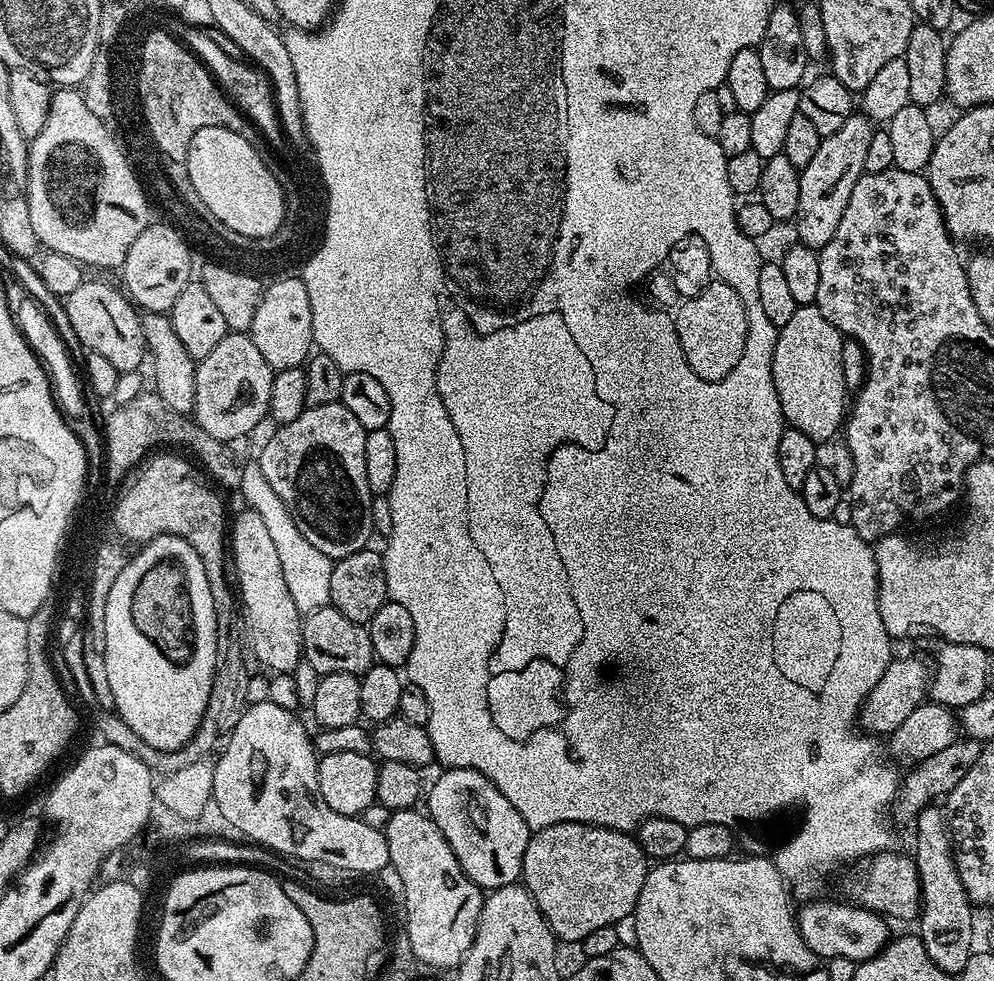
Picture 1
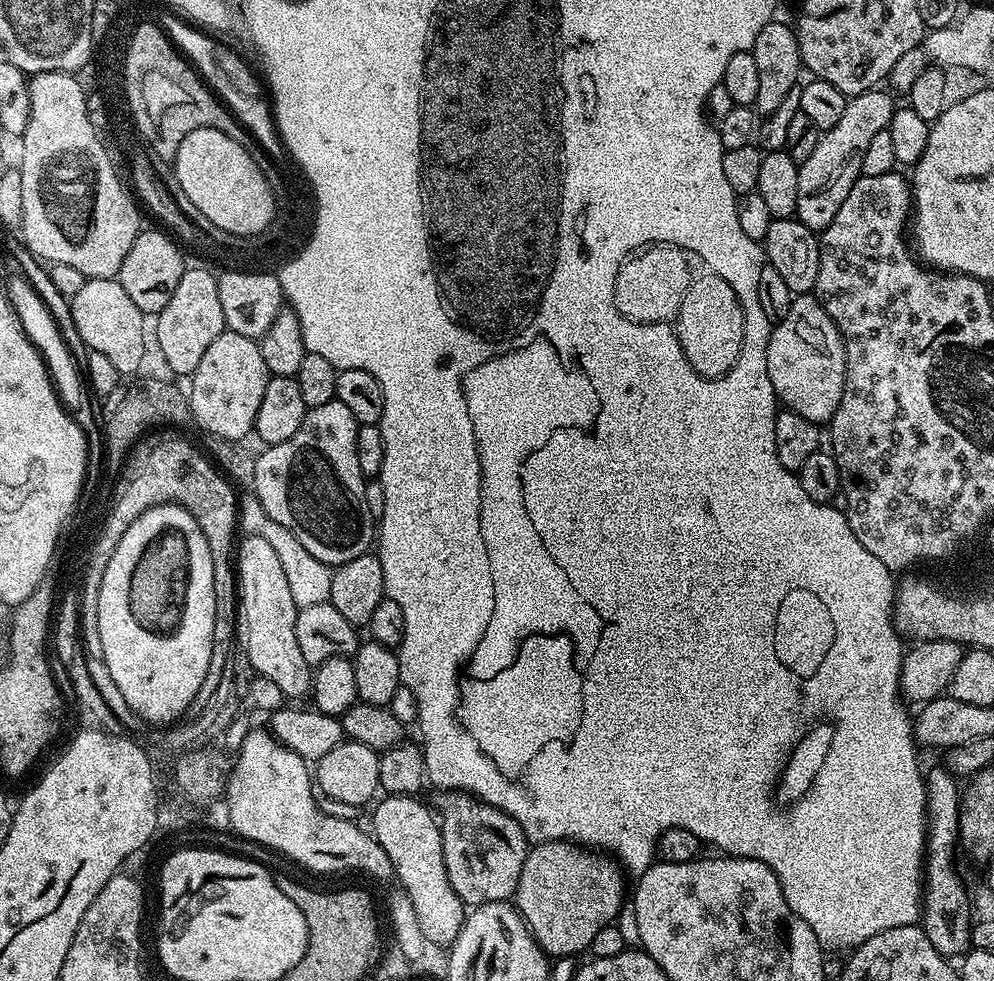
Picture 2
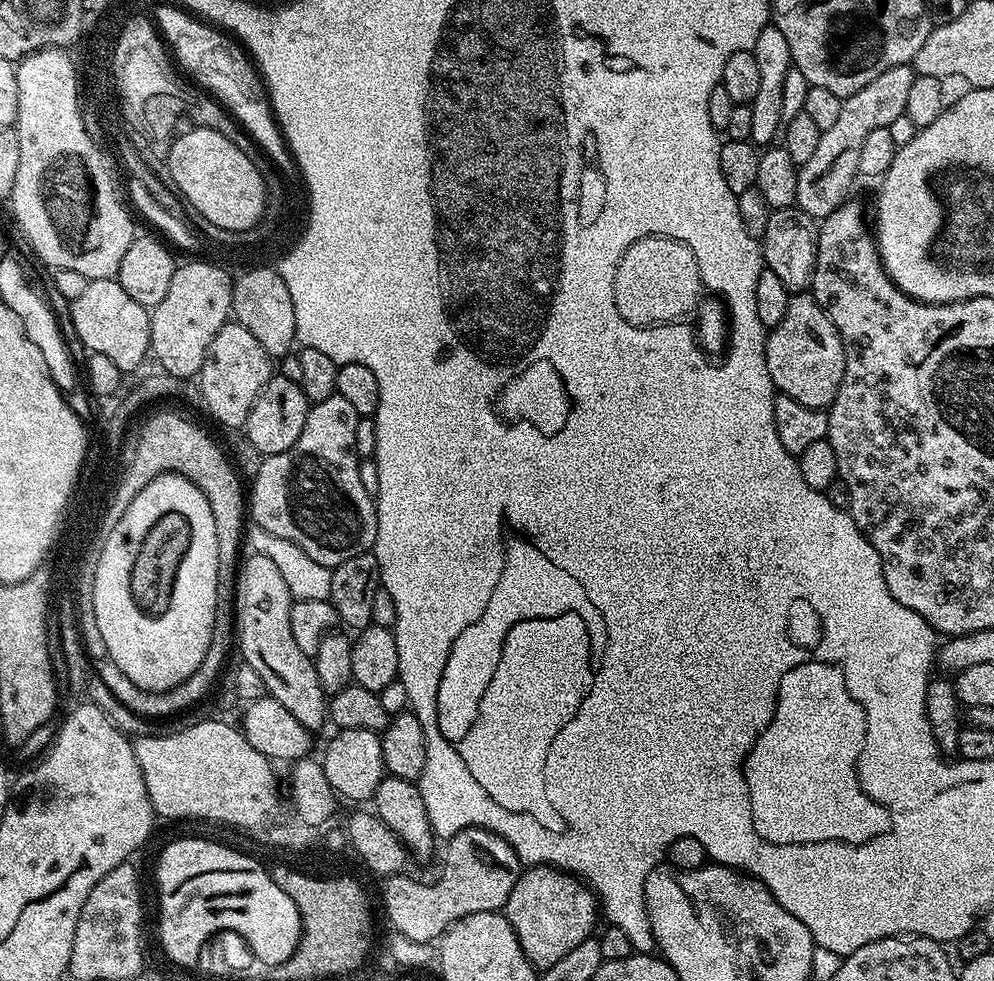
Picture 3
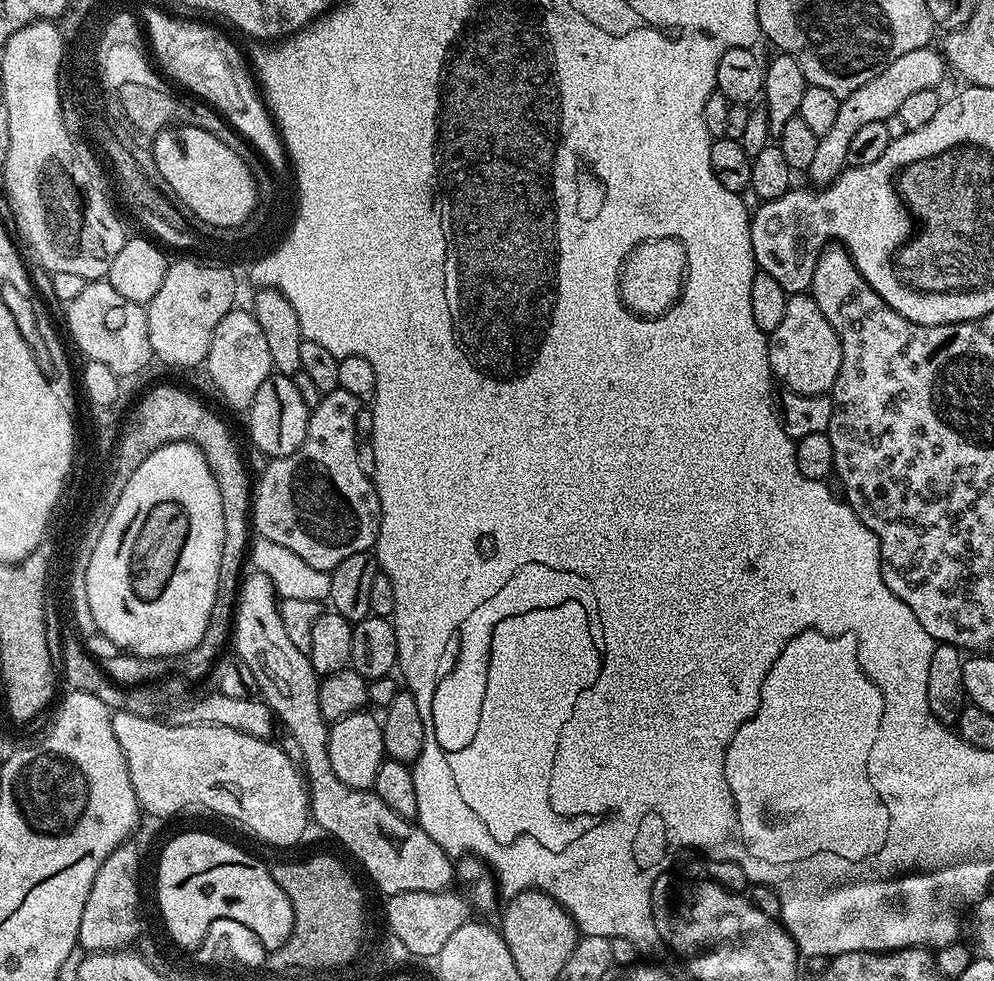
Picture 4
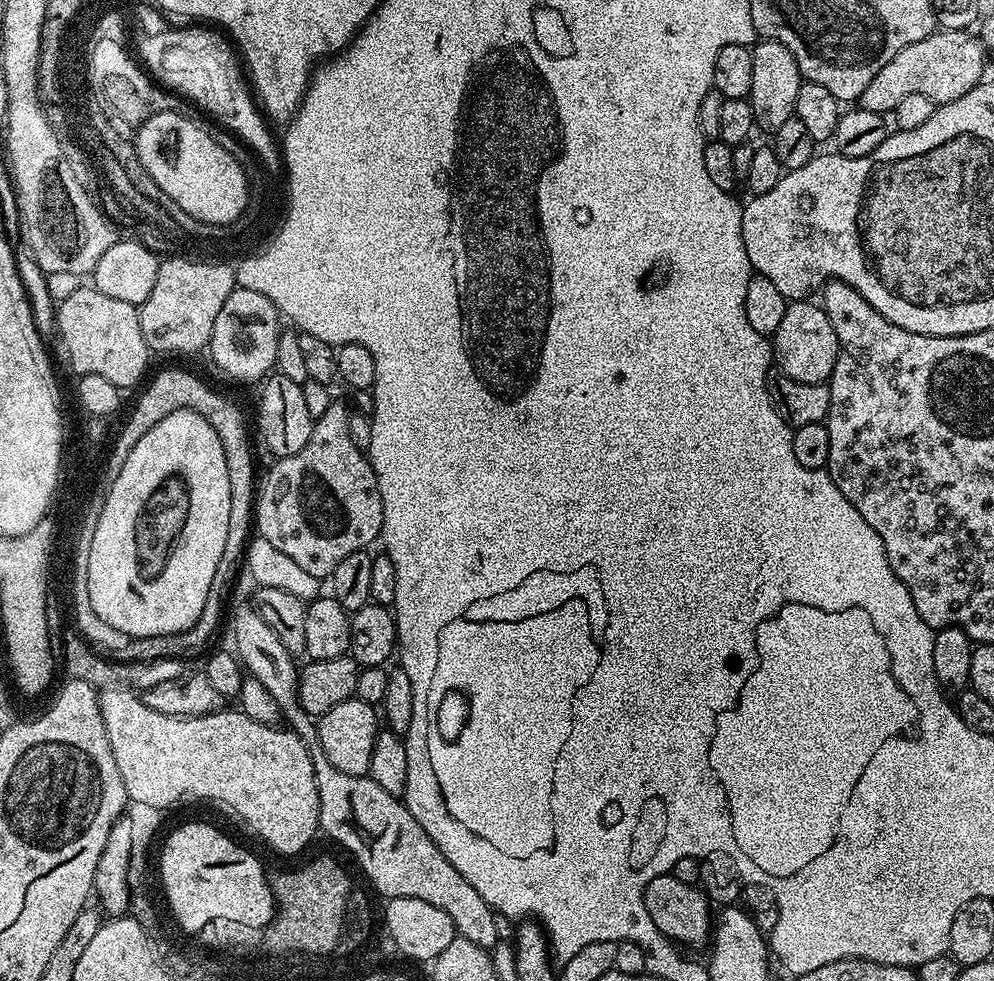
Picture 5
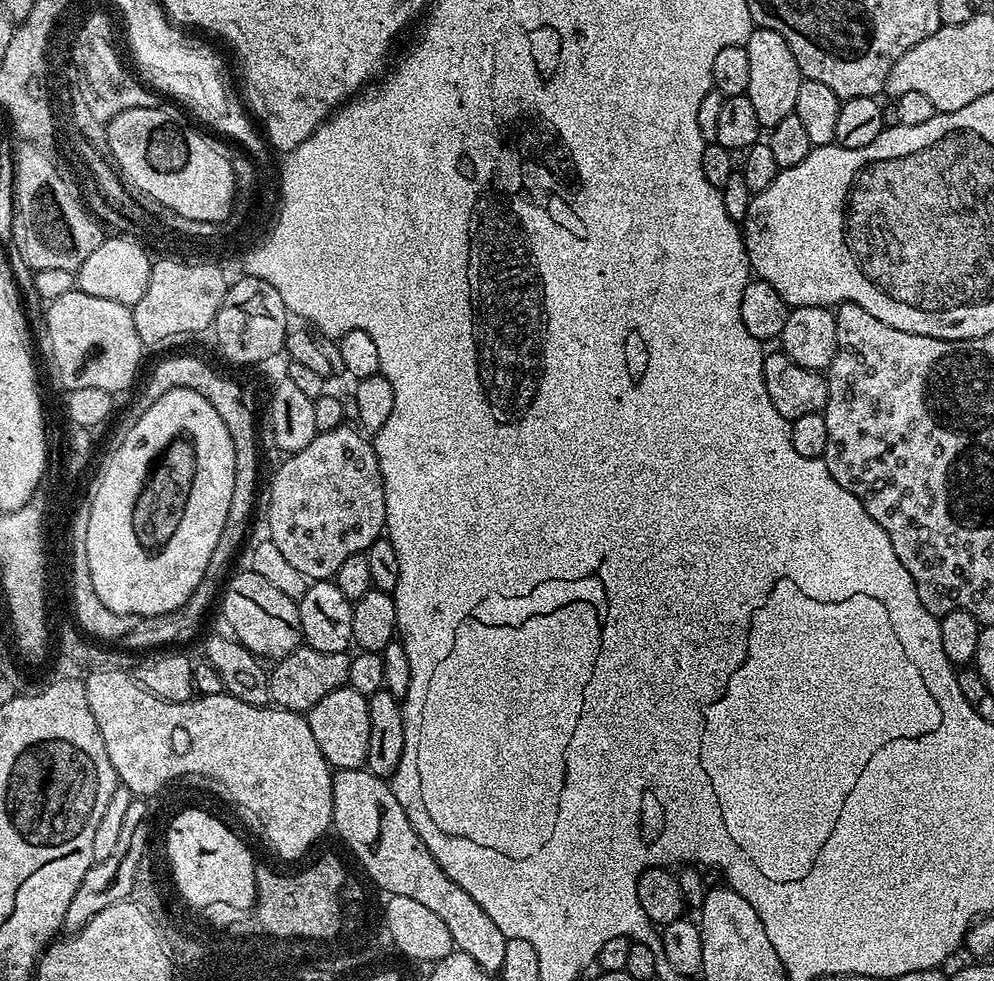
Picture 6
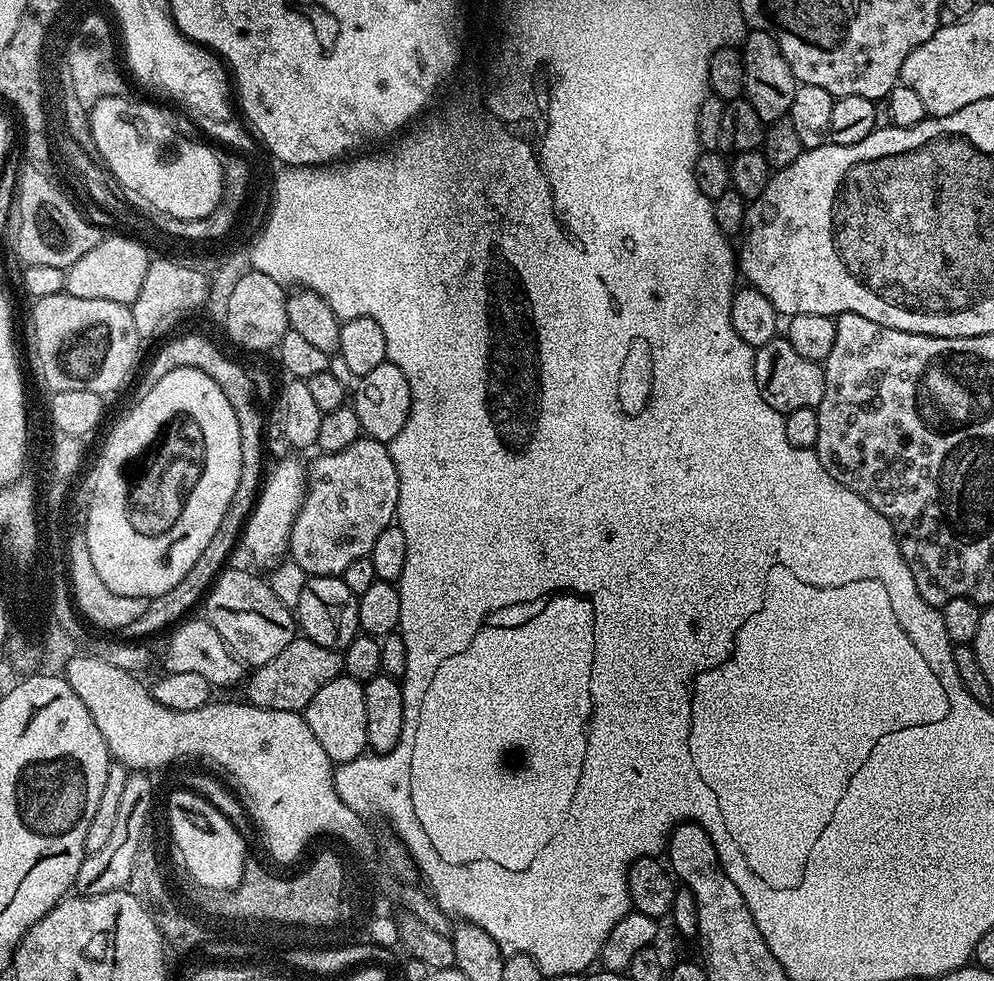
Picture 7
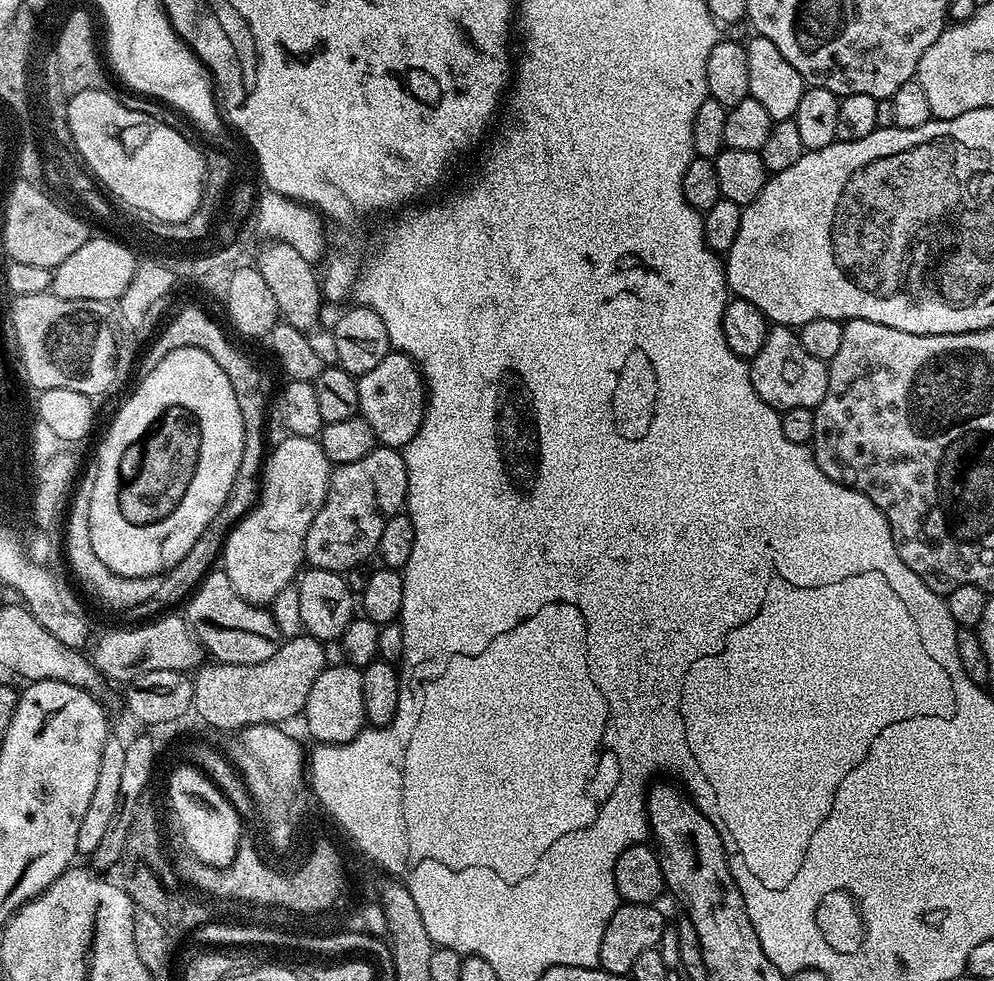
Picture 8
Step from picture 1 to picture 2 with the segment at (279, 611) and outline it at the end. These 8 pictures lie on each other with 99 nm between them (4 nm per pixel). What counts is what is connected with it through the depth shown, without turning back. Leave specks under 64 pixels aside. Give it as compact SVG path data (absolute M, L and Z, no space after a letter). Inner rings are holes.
M248 534L243 539L239 541L234 552L234 571L238 577L239 599L236 626L238 631L246 636L247 657L250 658L257 676L270 678L270 682L275 682L278 690L282 690L284 697L307 697L312 690L314 668L306 662L306 658L302 658L302 650L298 650L298 630L296 629L298 605L290 594L290 585L286 582L286 573L282 570L278 553L270 546L270 542L266 542L266 538Z

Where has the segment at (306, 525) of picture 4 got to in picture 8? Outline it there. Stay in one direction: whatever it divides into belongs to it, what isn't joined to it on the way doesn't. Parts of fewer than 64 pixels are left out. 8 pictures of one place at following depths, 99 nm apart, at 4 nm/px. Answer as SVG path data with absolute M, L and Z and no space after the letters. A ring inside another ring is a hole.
M377 446L366 458L358 458L358 462L346 462L333 467L330 486L326 498L322 502L322 510L310 522L310 530L306 534L304 559L313 568L330 570L346 574L352 568L359 568L377 555L378 538L382 538L382 530L390 518L394 518L405 507L408 499L408 479L406 478L406 462L403 451L395 448Z

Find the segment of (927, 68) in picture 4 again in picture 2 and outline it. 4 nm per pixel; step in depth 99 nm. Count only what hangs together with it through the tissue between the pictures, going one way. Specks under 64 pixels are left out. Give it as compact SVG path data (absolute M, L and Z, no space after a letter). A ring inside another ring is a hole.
M874 87L869 92L851 97L842 119L829 132L821 135L818 146L814 146L814 154L798 165L795 219L802 221L814 234L823 232L830 222L834 222L834 214L838 214L842 202L846 202L846 194L850 194L854 182L862 174L862 157L866 155L874 134L889 127L892 113L898 108L897 102L892 101L891 91L880 91L879 87Z

